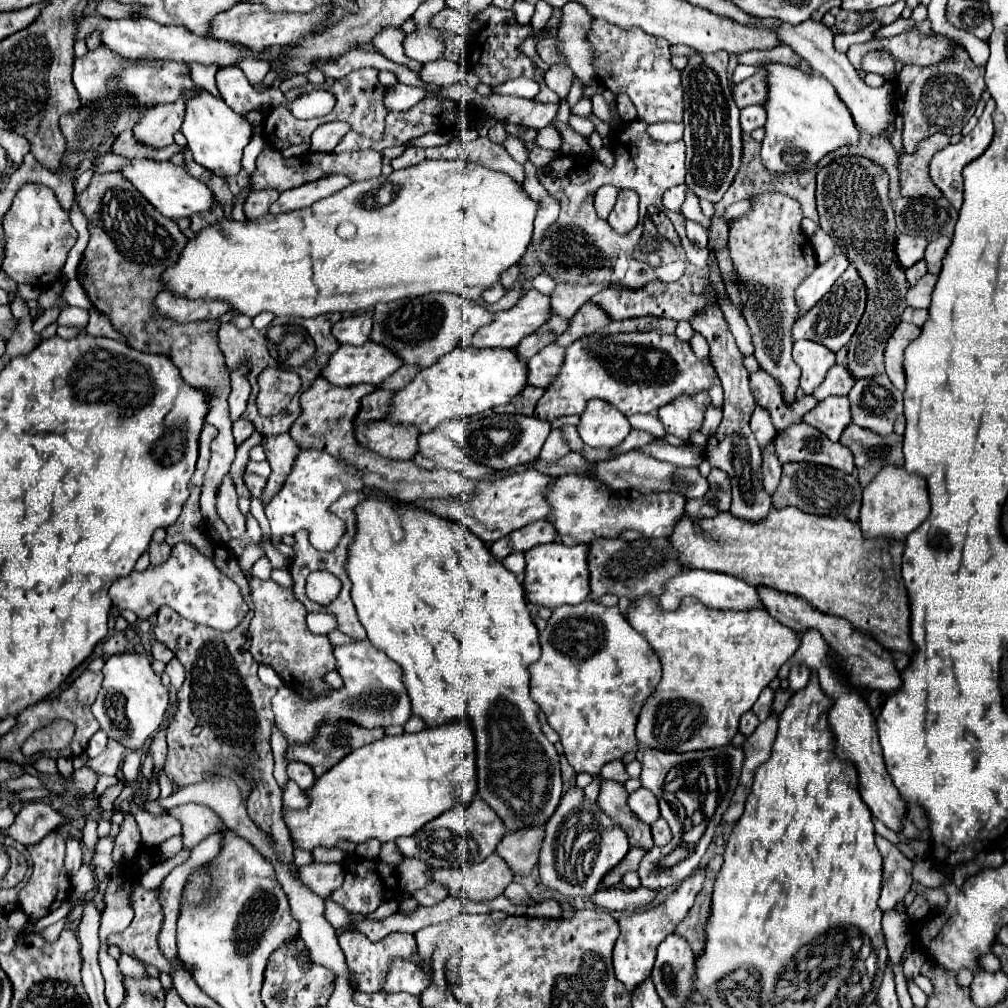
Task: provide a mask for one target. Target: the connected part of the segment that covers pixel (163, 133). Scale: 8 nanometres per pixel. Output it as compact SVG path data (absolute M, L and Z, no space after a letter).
M185 96L173 104L149 108L133 128L133 136L145 148L165 148L173 142L173 134L181 128L185 116Z

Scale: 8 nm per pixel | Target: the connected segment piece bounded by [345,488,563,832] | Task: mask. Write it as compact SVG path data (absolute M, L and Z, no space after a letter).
M365 488L365 492L369 492L367 494L369 498L365 498L355 508L357 532L349 544L349 550L347 550L345 570L349 574L349 580L353 582L351 598L357 608L359 622L367 630L369 642L377 650L385 652L393 662L397 662L403 668L403 674L405 674L403 680L405 680L405 686L407 686L407 692L411 698L413 714L425 718L427 726L441 726L441 724L447 724L447 722L453 722L459 718L471 720L471 726L475 732L475 744L477 744L477 786L479 786L477 794L501 816L507 830L513 832L513 830L529 828L535 824L545 824L559 804L563 780L561 780L561 770L559 770L559 754L555 752L553 744L541 732L541 726L537 720L539 706L529 696L529 680L531 680L529 666L539 660L541 648L539 648L539 632L537 632L537 628L531 620L529 608L525 604L525 590L523 590L521 582L517 580L517 576L513 572L509 572L501 562L497 562L495 556L491 556L491 550L487 548L487 544L481 542L481 538L473 536L473 532L469 528L465 528L453 520L447 520L443 516L437 516L429 510L423 512L419 508L411 508L409 502L401 502L383 490Z

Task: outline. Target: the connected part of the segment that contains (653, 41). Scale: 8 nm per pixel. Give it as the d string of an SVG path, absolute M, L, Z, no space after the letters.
M593 20L589 40L593 42L597 52L599 78L613 94L627 94L629 98L633 98L639 120L645 120L647 124L681 122L681 72L671 64L667 40L653 38L641 30L621 30L605 20Z

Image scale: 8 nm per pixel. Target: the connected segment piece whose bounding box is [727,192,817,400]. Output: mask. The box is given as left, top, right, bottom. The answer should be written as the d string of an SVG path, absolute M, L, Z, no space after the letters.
M775 192L753 196L753 210L731 222L727 244L741 280L739 298L753 334L755 358L765 372L781 382L787 400L795 400L799 388L799 368L791 358L791 326L795 322L793 312L797 312L793 288L817 266L811 240L799 228L801 218L799 204L789 196Z

